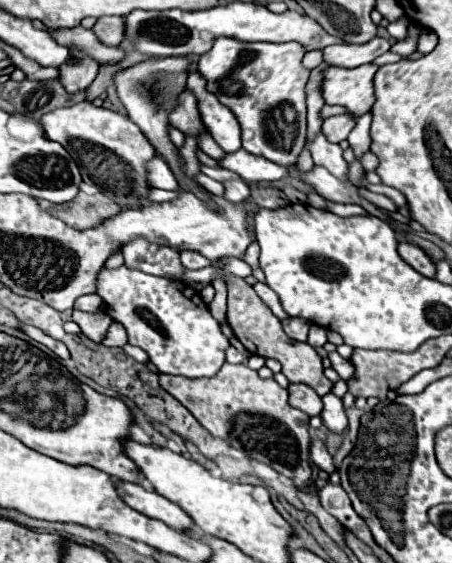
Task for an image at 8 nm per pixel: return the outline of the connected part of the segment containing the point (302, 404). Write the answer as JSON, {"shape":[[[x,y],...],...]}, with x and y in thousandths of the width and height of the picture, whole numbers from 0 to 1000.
{"shape":[[[644,682],[639,714],[644,714],[644,721],[679,732],[684,739],[701,739],[715,728],[715,714],[710,714],[706,700],[692,689],[684,689],[679,682]]]}

